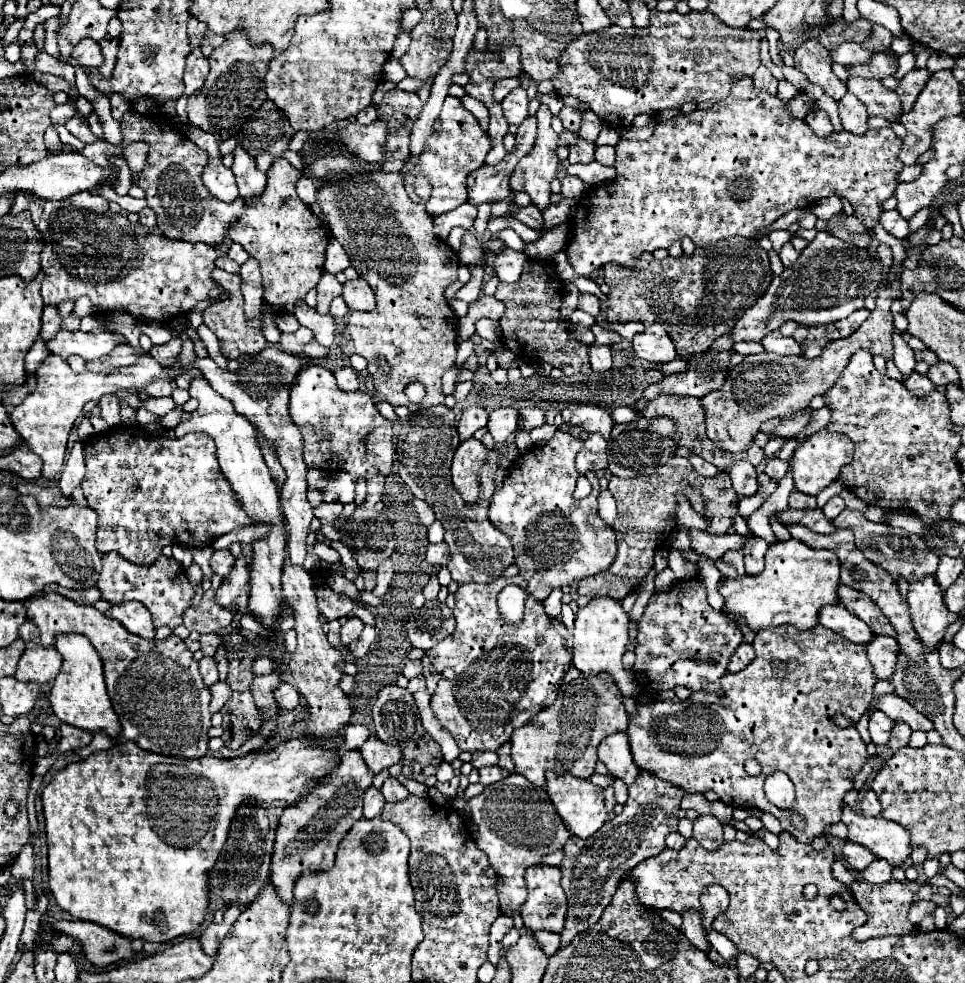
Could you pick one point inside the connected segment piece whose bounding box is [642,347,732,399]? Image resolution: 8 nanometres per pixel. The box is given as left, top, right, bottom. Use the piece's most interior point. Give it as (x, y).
(706, 372)

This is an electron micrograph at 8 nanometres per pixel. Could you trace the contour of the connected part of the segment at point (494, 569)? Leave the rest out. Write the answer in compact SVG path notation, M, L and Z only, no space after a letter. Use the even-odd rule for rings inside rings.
M434 481L434 487L430 487L430 493L416 493L418 499L426 501L430 505L430 509L436 513L436 519L444 523L444 529L446 529L446 543L450 545L450 573L452 573L452 581L464 585L464 583L492 583L496 581L502 571L506 567L510 567L514 563L514 551L512 551L512 541L508 535L500 533L488 519L488 501L482 501L480 503L474 503L474 505L466 505L460 497L460 493L452 487L452 481L450 481L450 487L436 487L436 481Z

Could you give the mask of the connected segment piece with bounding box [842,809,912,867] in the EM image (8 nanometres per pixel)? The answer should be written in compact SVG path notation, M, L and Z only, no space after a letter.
M852 809L842 811L842 823L848 825L848 839L864 845L878 859L886 859L892 867L902 865L910 857L910 837L902 825L882 817L862 817Z

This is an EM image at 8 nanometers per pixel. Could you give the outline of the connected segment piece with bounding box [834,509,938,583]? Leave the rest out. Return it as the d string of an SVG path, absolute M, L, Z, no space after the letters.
M844 509L844 513L840 513L834 519L836 525L846 525L848 529L854 531L856 537L856 547L864 553L864 557L876 565L880 565L880 569L888 571L888 575L894 579L894 583L898 583L900 579L916 581L920 577L928 577L936 573L938 567L938 555L932 553L924 539L920 535L914 533L906 533L904 529L892 529L884 523L874 523L862 517L860 511L852 511L852 509Z

